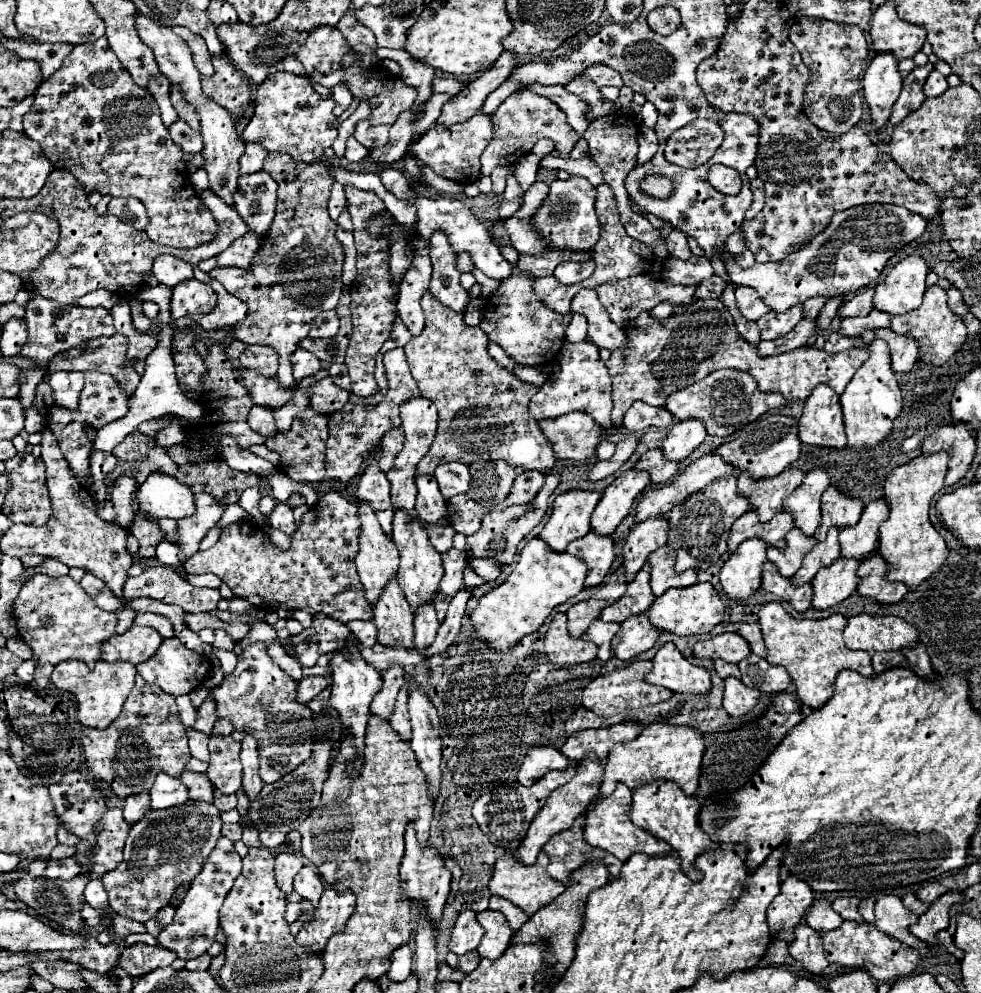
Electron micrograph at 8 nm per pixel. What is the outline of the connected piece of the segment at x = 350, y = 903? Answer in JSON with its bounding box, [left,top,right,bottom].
[296,885,356,955]

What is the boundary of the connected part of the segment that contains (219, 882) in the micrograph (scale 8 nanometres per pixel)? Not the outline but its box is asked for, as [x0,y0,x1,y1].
[158,837,242,959]

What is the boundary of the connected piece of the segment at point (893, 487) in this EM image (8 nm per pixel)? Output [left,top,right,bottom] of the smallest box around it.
[878,453,948,589]

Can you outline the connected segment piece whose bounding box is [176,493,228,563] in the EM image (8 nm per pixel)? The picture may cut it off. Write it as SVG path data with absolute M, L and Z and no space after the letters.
M196 493L194 499L196 499L196 513L178 521L176 543L182 545L180 553L182 563L198 551L202 537L208 533L208 529L212 529L218 523L218 519L228 507L226 503L216 503L216 499L212 499L212 495L208 493Z

